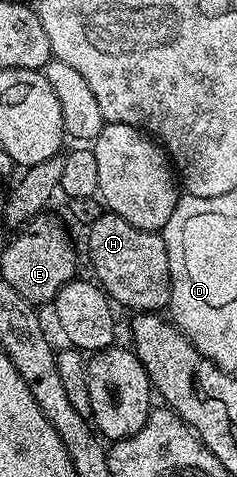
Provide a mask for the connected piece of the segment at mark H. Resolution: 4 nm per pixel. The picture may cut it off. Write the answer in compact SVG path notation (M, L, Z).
M106 210L99 217L99 221L88 224L87 231L89 231L89 259L93 262L94 273L97 274L95 279L110 300L118 308L130 307L130 312L133 313L164 312L169 306L171 297L171 273L164 238L151 231L135 229L131 221L123 221L123 217L119 217L111 210Z

